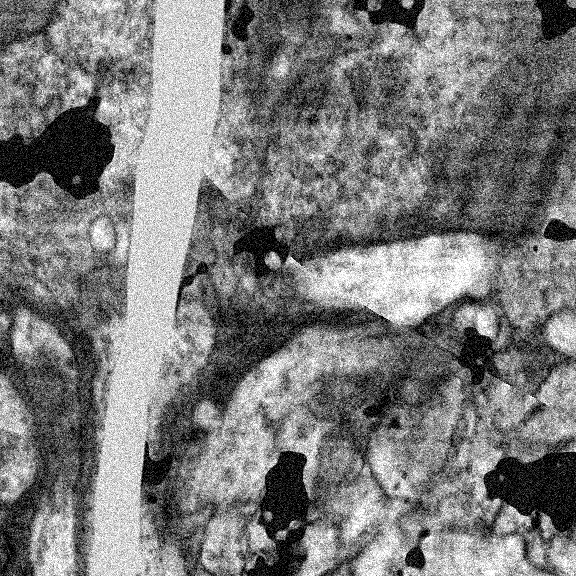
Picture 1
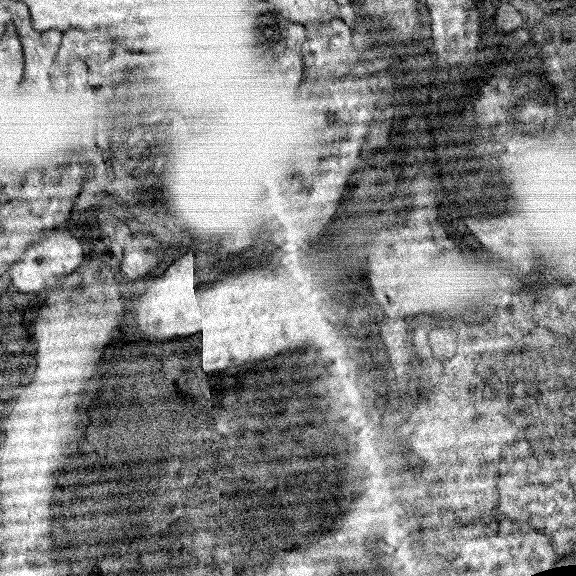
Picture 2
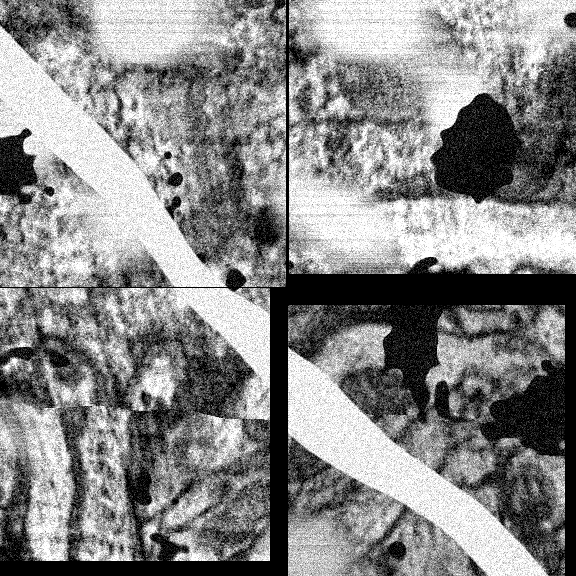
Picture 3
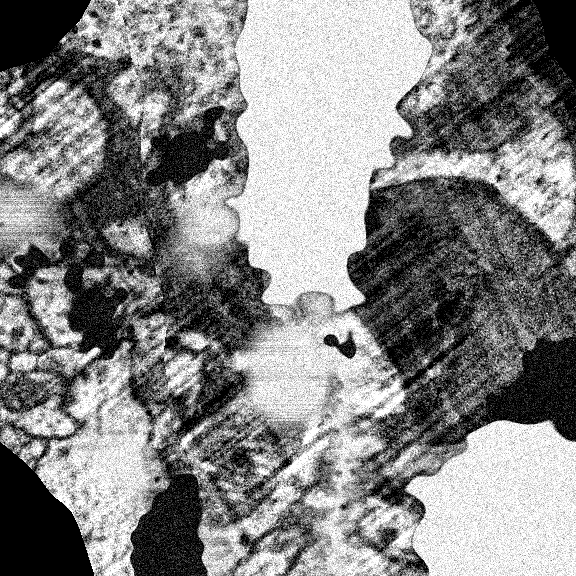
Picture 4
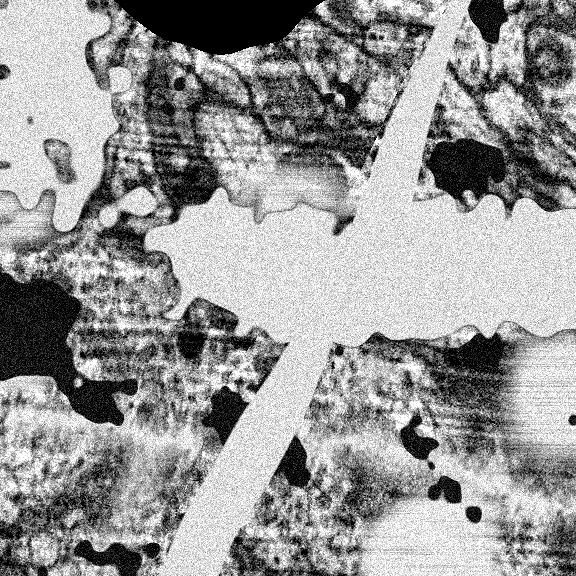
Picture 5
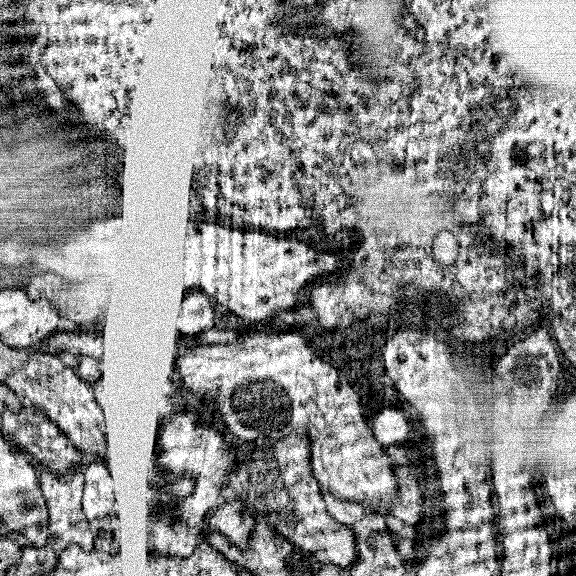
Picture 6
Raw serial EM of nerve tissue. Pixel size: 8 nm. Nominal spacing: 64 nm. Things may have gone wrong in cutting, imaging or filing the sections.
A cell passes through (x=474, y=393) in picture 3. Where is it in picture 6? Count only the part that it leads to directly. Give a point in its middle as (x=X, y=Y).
(x=92, y=370)

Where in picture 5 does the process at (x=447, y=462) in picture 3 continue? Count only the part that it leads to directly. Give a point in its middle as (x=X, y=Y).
(x=508, y=109)

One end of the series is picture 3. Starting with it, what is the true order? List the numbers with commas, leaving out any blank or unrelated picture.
3, 5, 6, 1, 2, 4

